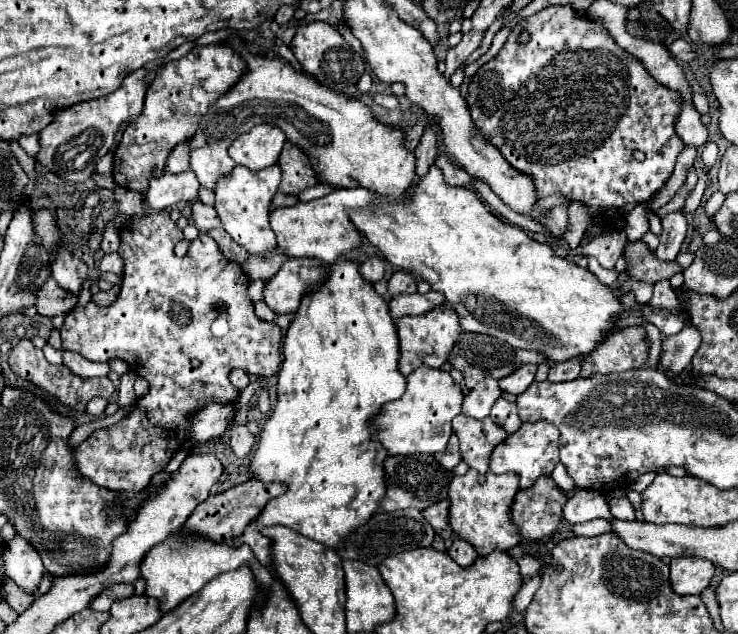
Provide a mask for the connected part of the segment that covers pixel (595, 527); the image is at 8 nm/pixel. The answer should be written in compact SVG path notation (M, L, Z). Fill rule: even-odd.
M592 519L586 523L580 523L576 527L572 527L574 535L598 535L598 533L608 533L610 531L610 523L604 519Z

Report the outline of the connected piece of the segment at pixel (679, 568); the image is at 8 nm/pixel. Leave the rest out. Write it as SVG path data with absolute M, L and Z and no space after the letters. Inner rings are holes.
M672 557L670 583L678 595L700 595L712 581L716 567L700 557Z

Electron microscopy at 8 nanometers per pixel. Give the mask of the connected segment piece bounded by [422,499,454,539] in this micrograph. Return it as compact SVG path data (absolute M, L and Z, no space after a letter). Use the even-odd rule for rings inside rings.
M440 501L438 505L430 505L428 509L424 509L422 511L422 515L424 515L424 519L432 525L432 529L442 537L442 539L450 539L452 537L452 529L450 529L450 525L448 525L448 521L446 521L446 517L448 517L448 507L450 507L450 501Z

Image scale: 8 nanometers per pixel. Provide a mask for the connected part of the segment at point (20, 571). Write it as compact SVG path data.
M18 535L4 547L4 569L6 575L26 593L32 593L40 581L42 581L42 573L44 573L44 565L42 559L38 555L38 551L28 545L28 541L22 541Z

